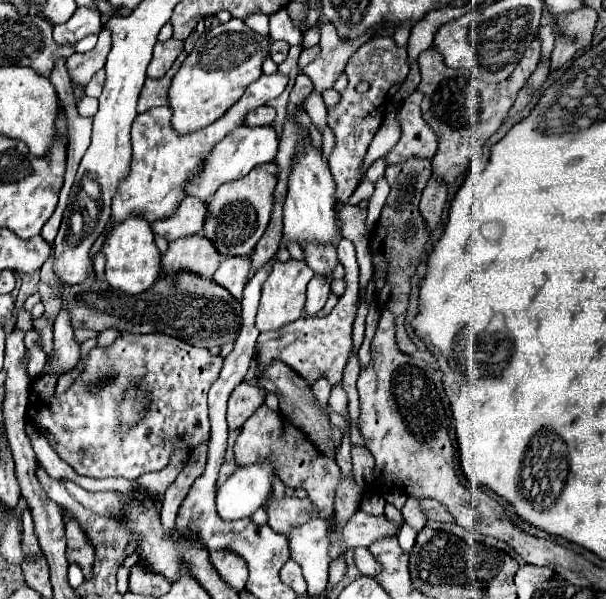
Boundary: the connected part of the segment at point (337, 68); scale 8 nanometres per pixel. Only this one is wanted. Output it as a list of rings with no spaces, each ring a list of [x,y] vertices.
[[[319,19],[319,23],[311,25],[311,29],[319,29],[321,33],[321,55],[313,63],[309,63],[303,69],[303,73],[307,73],[313,81],[315,91],[323,95],[325,89],[333,89],[337,77],[343,73],[347,59],[353,55],[353,51],[359,49],[371,35],[359,37],[357,41],[343,41],[337,37],[335,27],[325,19]]]

